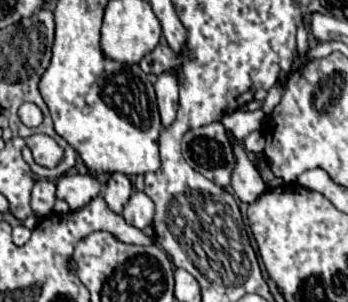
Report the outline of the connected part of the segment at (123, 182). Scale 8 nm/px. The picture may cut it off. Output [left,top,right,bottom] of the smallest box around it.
[104,173,132,215]

